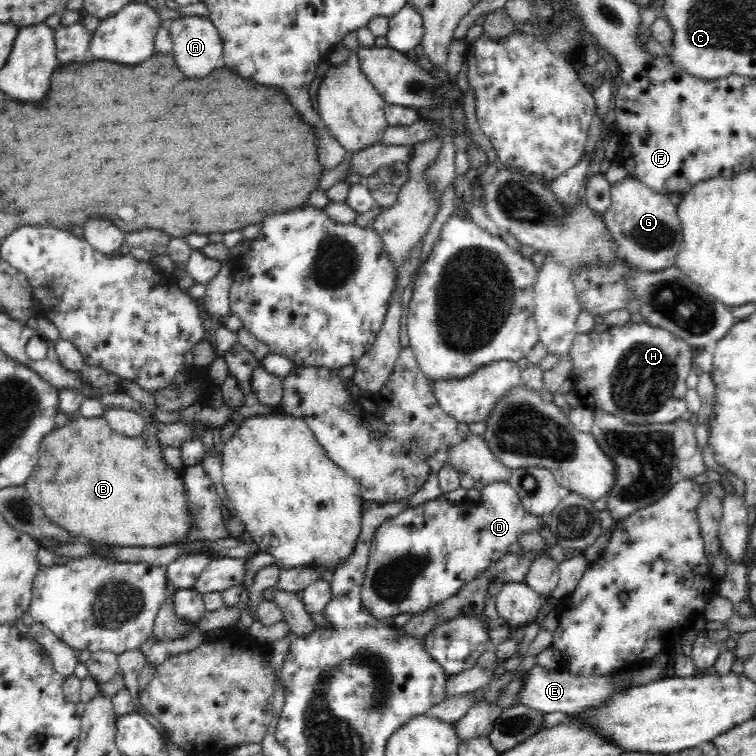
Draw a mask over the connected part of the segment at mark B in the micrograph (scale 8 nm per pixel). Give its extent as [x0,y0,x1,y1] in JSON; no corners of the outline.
[24,415,192,547]

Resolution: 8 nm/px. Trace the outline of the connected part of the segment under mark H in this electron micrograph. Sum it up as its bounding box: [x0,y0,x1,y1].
[568,323,692,424]

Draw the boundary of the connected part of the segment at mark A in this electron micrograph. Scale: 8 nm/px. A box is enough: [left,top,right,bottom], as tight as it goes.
[167,16,222,78]

